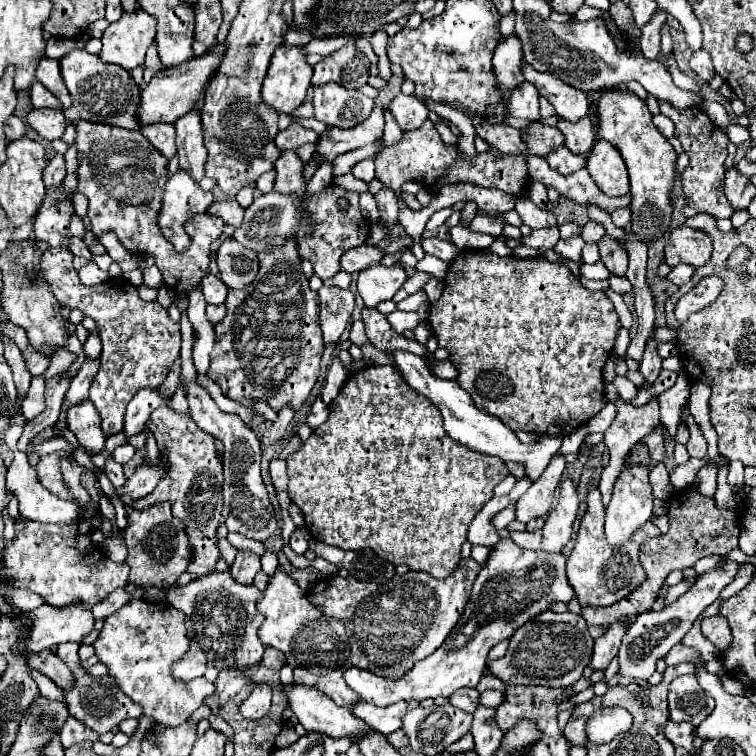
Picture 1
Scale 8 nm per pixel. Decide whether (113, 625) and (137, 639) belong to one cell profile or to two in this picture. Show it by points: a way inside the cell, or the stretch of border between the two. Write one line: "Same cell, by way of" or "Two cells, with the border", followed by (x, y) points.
Same cell, by way of (124, 632)

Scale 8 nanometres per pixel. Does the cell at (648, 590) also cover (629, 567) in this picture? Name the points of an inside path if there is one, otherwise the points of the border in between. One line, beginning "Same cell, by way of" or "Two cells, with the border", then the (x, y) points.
Two cells, with the border (610, 606), (636, 590), (645, 580), (645, 570), (642, 568), (638, 556), (640, 544), (648, 538), (655, 537)

